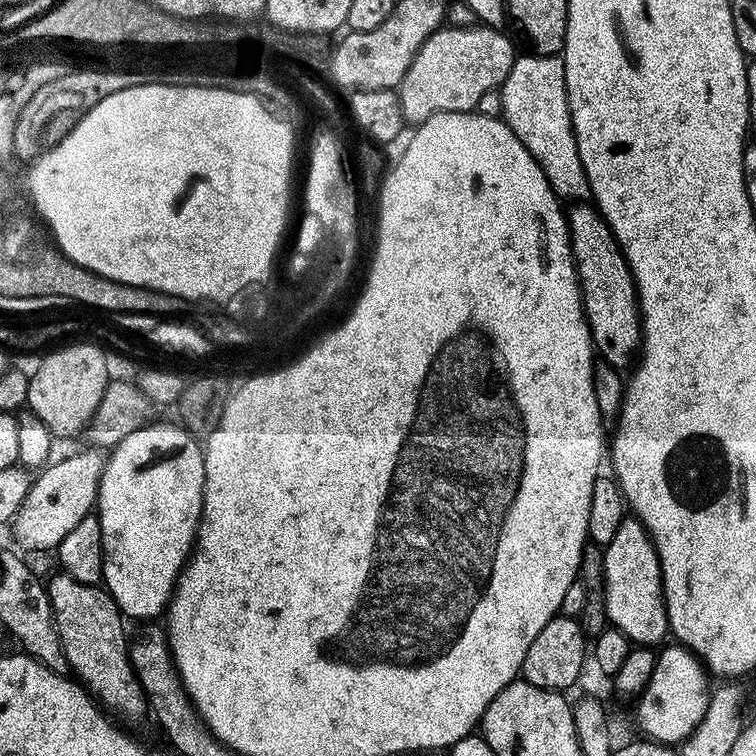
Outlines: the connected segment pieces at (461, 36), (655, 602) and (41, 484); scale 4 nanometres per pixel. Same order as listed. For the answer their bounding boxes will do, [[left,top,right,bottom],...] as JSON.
[[398,26,518,126],[604,518,669,646],[10,446,106,552]]

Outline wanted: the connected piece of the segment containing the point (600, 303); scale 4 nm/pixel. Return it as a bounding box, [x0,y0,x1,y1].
[567,202,642,369]

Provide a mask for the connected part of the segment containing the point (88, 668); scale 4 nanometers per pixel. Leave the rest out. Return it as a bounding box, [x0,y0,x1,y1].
[46,570,149,720]

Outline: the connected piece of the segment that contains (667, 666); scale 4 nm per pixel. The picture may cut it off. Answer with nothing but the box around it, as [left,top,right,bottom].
[635,647,710,746]

